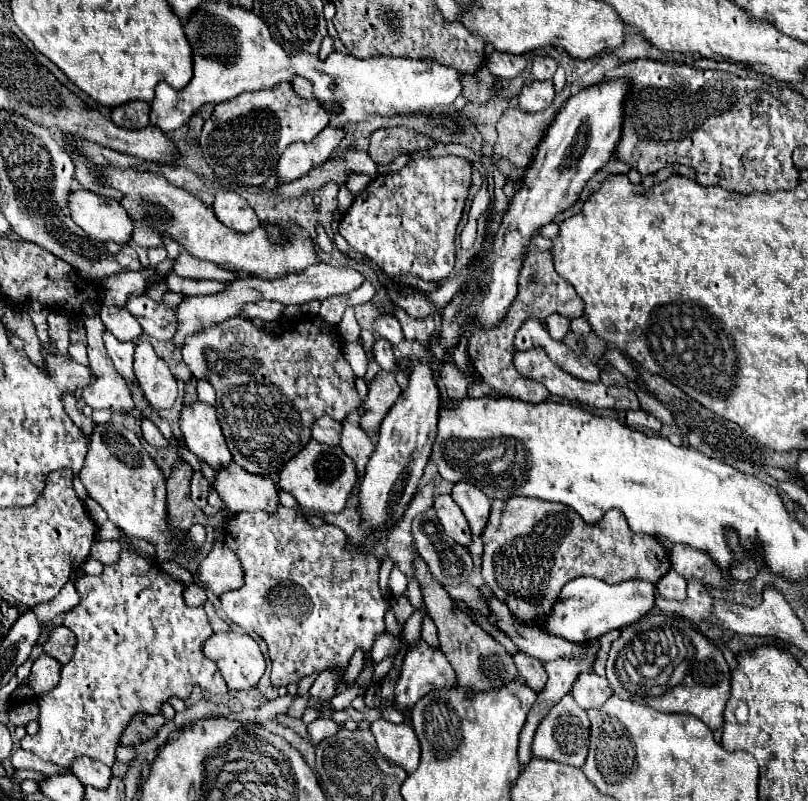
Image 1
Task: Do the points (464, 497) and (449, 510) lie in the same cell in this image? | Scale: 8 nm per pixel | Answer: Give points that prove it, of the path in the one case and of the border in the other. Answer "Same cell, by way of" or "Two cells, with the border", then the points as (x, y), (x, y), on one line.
Two cells, with the border (450, 494), (453, 501), (459, 505), (463, 515), (467, 518), (472, 535)

